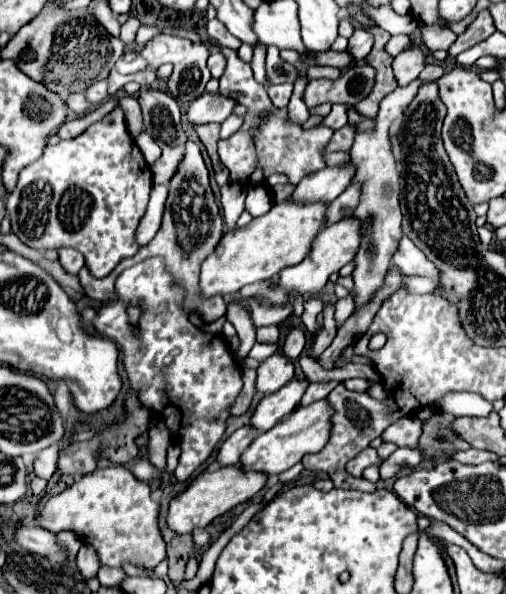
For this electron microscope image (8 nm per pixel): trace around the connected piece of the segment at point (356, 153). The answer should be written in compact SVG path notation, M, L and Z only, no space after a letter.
M416 78L414 82L410 82L408 86L398 86L394 92L390 92L382 102L380 102L380 110L376 114L376 126L372 132L360 132L354 140L354 146L350 150L350 158L356 166L356 174L354 174L354 182L358 182L360 188L360 202L354 210L354 218L358 218L362 222L362 232L360 232L360 248L352 260L354 264L354 272L352 272L352 280L354 280L354 306L356 310L362 308L364 304L368 304L374 296L374 292L378 288L382 288L384 278L388 268L392 266L392 256L398 248L398 242L402 238L402 230L400 230L400 222L402 222L402 212L400 212L400 204L398 204L398 168L396 168L396 160L390 148L390 126L392 122L408 108L408 104L416 98L418 88L424 84L424 80Z

